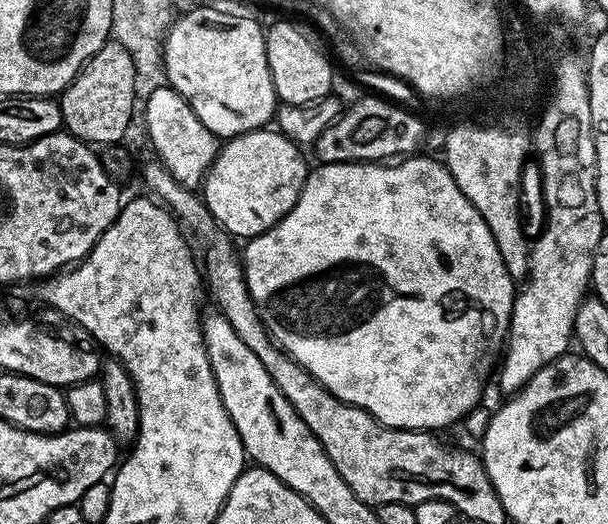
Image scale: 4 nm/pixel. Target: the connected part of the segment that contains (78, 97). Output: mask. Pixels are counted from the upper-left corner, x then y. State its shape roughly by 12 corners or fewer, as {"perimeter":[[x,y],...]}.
{"perimeter":[[104,43],[60,95],[65,133],[120,141],[138,98],[124,44]]}

